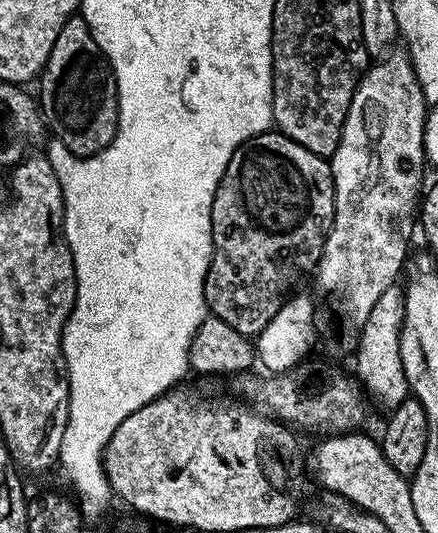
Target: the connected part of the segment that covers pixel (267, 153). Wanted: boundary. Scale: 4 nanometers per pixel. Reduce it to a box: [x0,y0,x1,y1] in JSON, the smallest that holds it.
[204,131,336,339]

